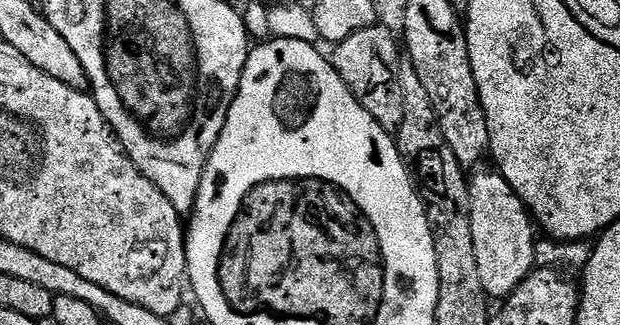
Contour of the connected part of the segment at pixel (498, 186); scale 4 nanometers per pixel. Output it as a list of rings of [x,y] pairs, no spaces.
[[[498,169],[483,170],[476,170],[470,176],[467,185],[471,198],[473,253],[477,256],[477,273],[481,277],[481,285],[485,293],[492,300],[502,301],[527,280],[536,266],[537,227],[531,212],[521,201],[521,197],[517,197],[509,181],[505,181],[503,174]]]

